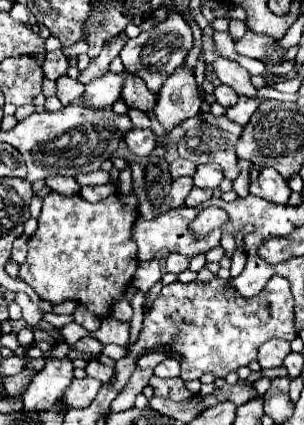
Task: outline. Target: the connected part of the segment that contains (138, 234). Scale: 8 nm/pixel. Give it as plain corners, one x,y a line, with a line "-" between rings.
179,206
179,208
175,208
175,210
171,210
171,212
165,212
163,216
157,216
157,218
153,218
153,220
143,220
143,218
137,218
137,222
135,222
135,226
133,226
133,240
137,242
137,248
139,248
139,252
137,252
137,258
141,260
141,262
147,262
147,260
151,260
157,252
177,252
177,254
183,254
183,256
187,256
187,258
193,258
193,256
197,256
197,254
207,254
211,248
215,248
215,246
219,246
221,244
221,232
213,232
209,238
205,238
205,240
197,240
197,238
193,238
191,234
189,234
189,230
187,230
187,226
189,226
189,222
197,216
197,212
199,212
199,208
195,206
195,208
189,208
189,206

